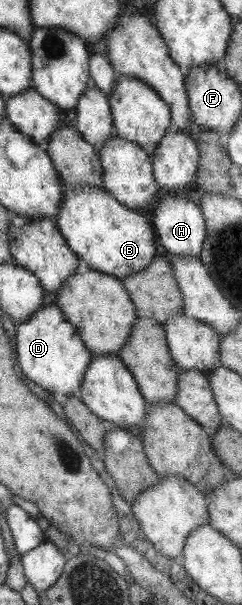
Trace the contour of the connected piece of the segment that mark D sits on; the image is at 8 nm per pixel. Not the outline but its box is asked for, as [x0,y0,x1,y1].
[16,303,93,397]

